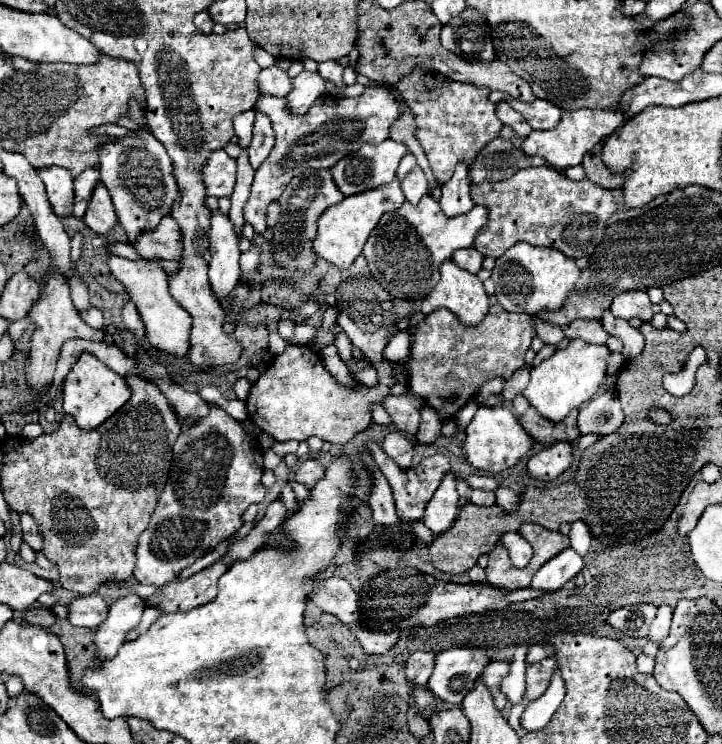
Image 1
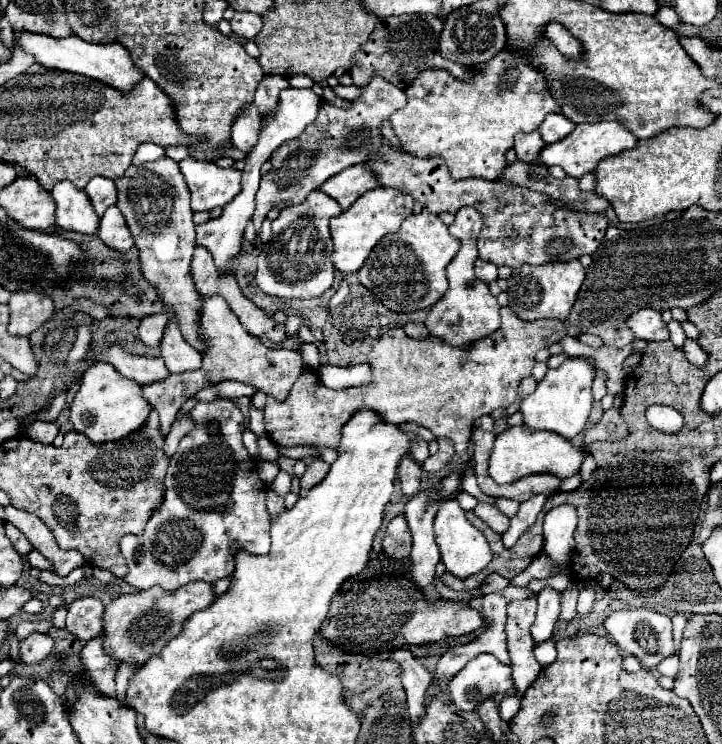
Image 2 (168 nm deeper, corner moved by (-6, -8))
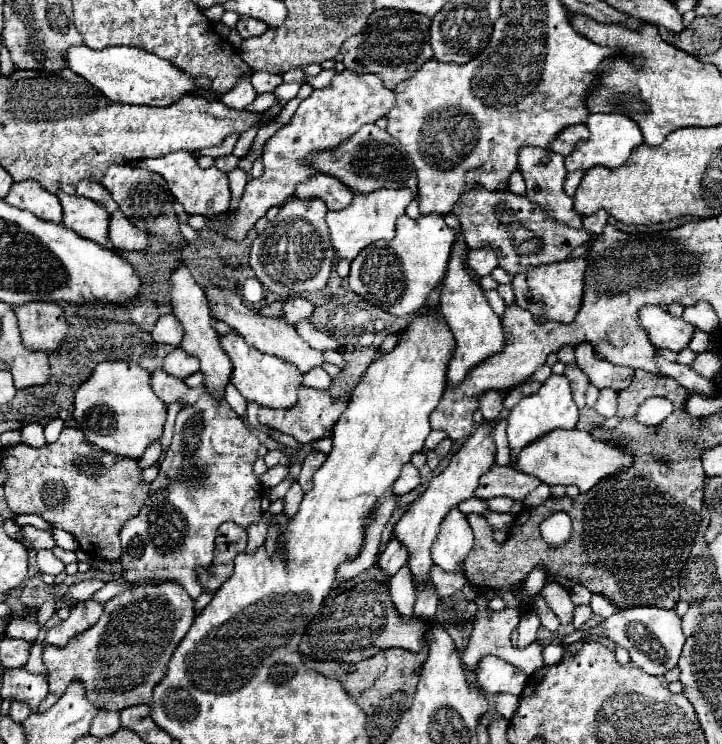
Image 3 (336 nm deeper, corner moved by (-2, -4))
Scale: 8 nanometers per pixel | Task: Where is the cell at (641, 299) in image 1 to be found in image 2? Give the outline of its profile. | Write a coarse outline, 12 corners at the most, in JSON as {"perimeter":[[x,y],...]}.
{"perimeter":[[651,307],[625,323],[635,337],[661,341],[669,331],[661,313]]}

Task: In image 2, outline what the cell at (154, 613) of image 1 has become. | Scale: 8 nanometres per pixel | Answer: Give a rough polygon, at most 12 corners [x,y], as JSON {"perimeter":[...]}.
{"perimeter":[[120,664],[115,698],[123,704],[135,667]]}

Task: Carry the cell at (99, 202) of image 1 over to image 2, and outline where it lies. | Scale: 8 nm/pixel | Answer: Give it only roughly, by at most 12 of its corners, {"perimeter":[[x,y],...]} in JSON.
{"perimeter":[[113,205],[101,217],[97,237],[115,251],[133,247],[133,237]]}

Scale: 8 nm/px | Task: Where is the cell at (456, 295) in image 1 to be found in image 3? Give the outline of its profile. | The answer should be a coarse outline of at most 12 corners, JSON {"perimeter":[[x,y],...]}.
{"perimeter":[[459,235],[439,309],[457,341],[447,383],[503,351],[503,325],[467,275]]}

